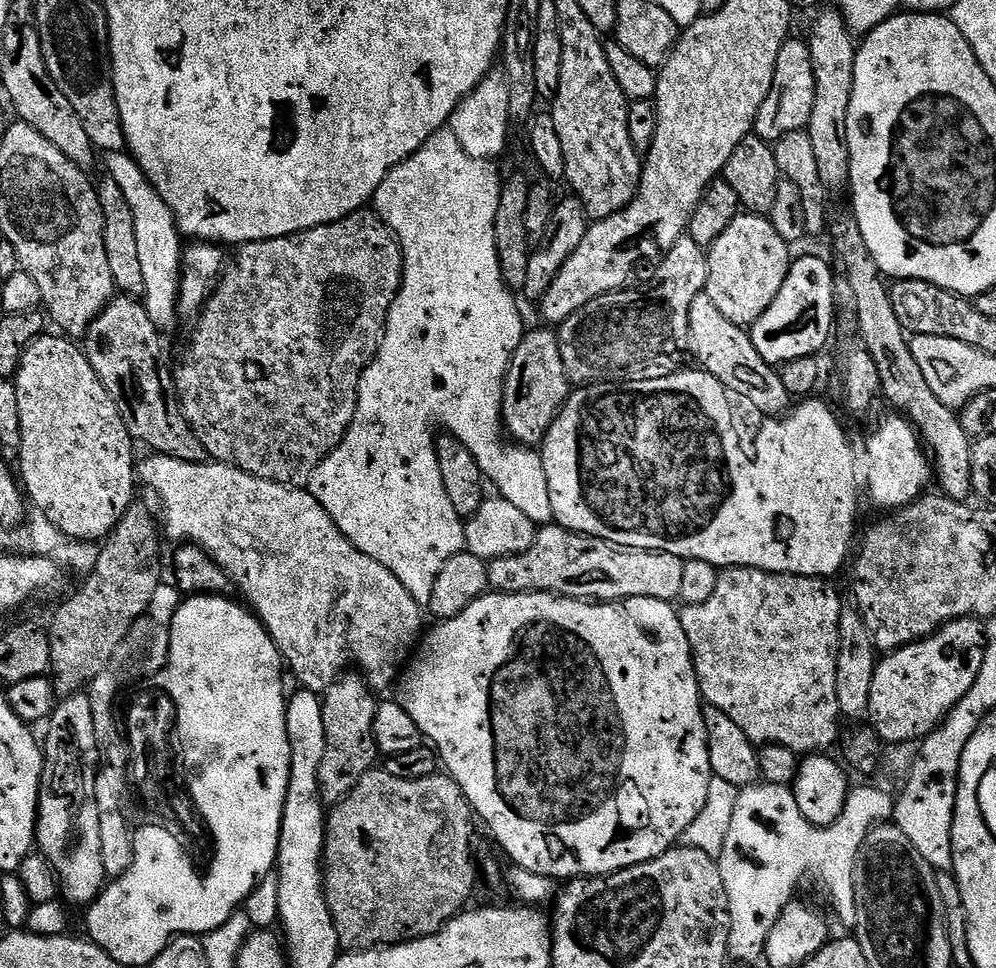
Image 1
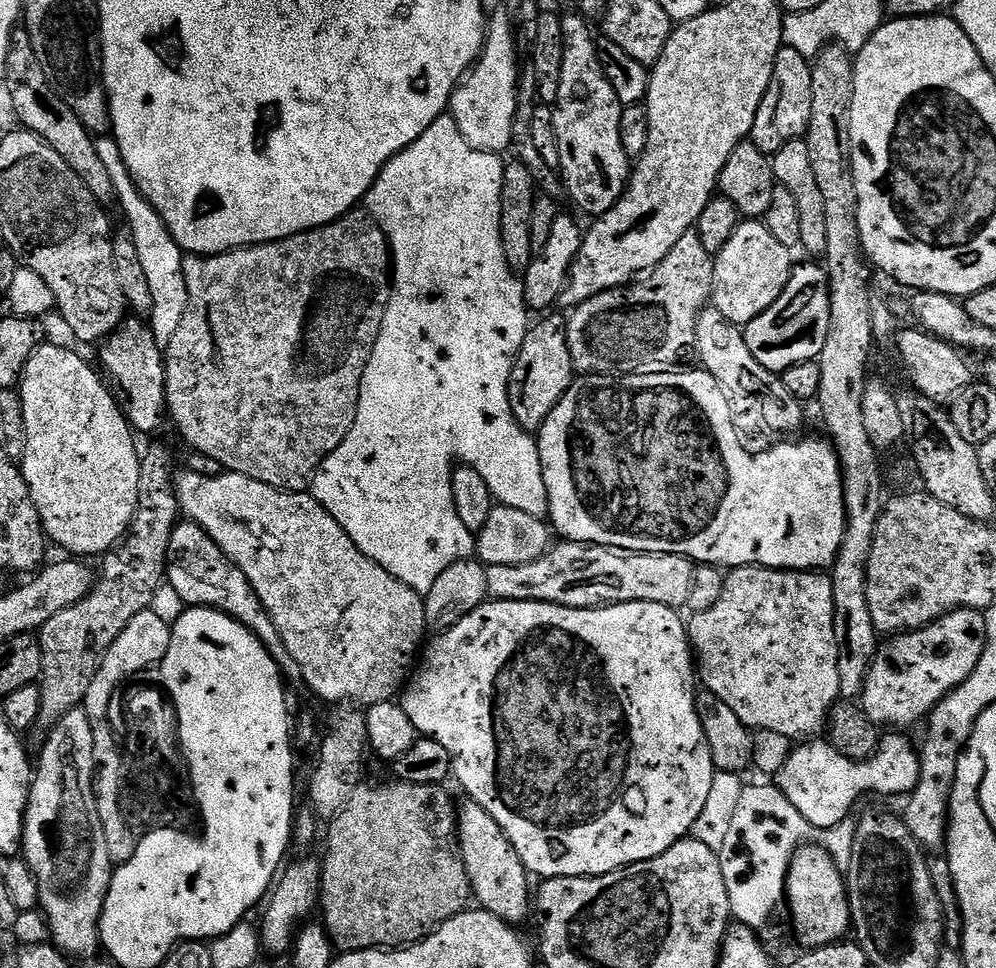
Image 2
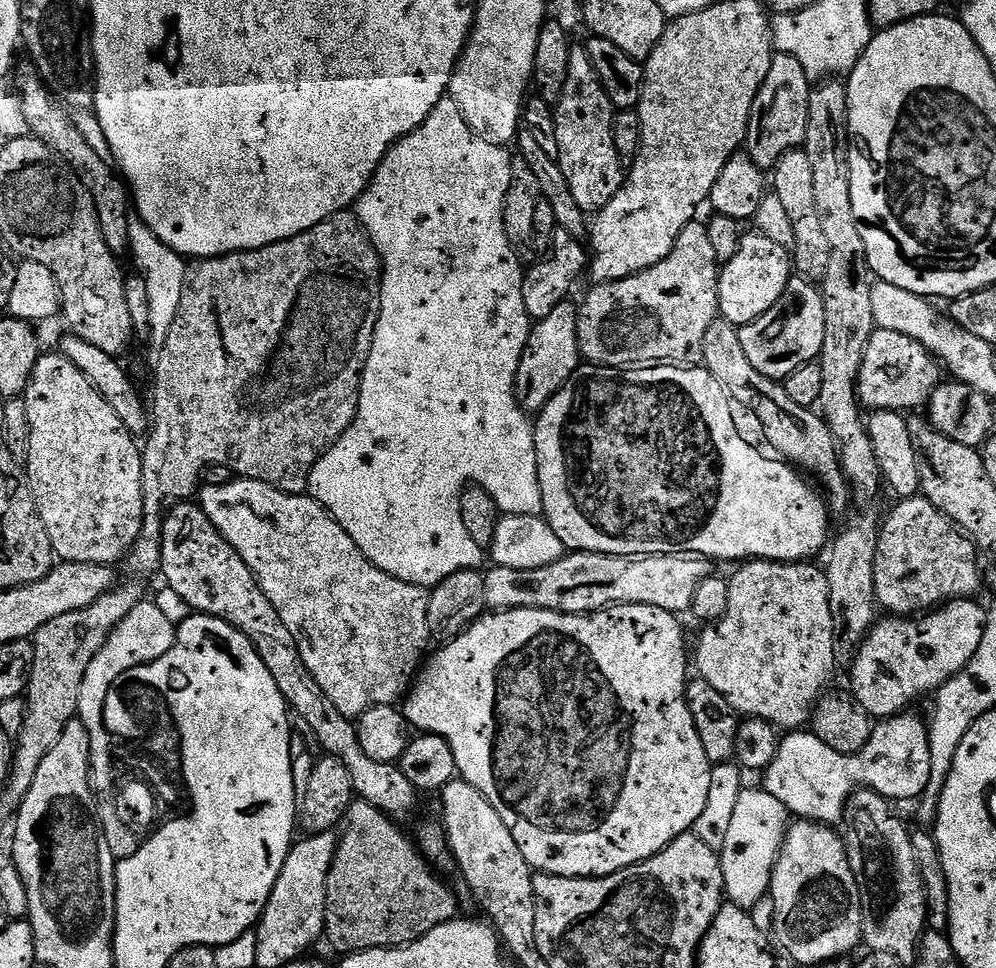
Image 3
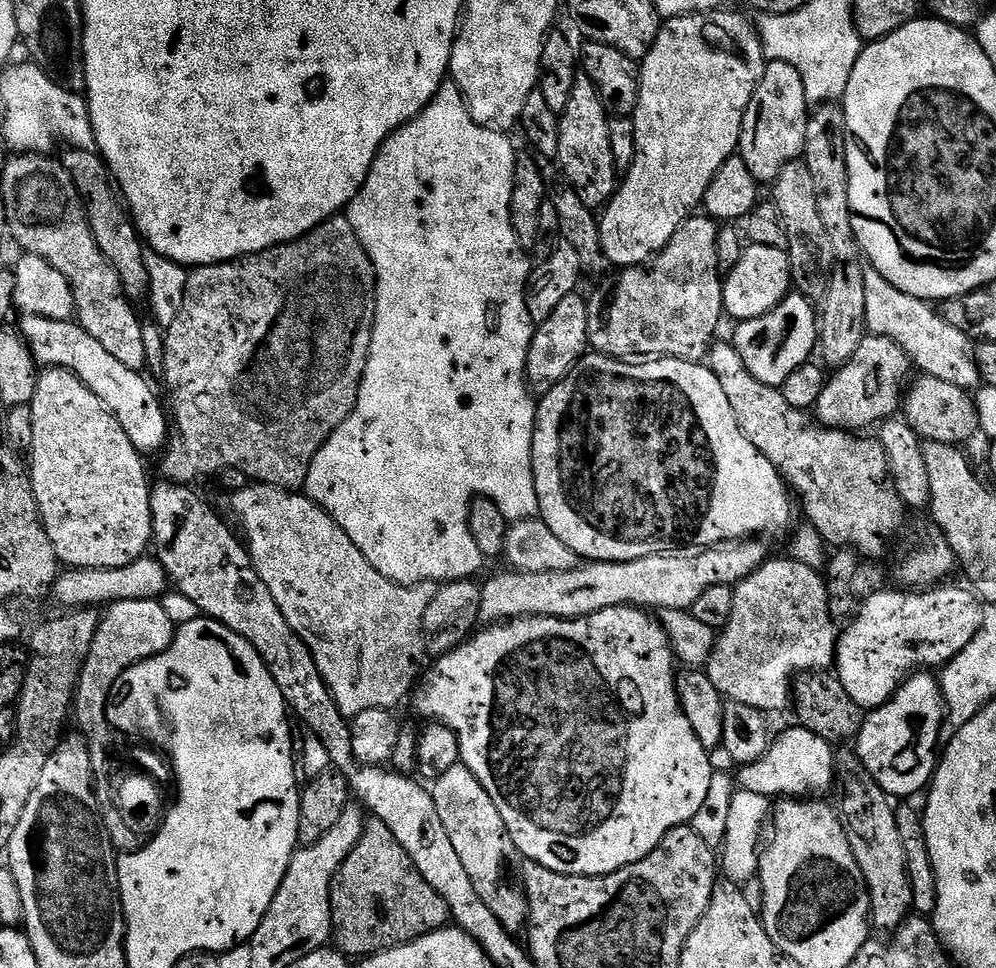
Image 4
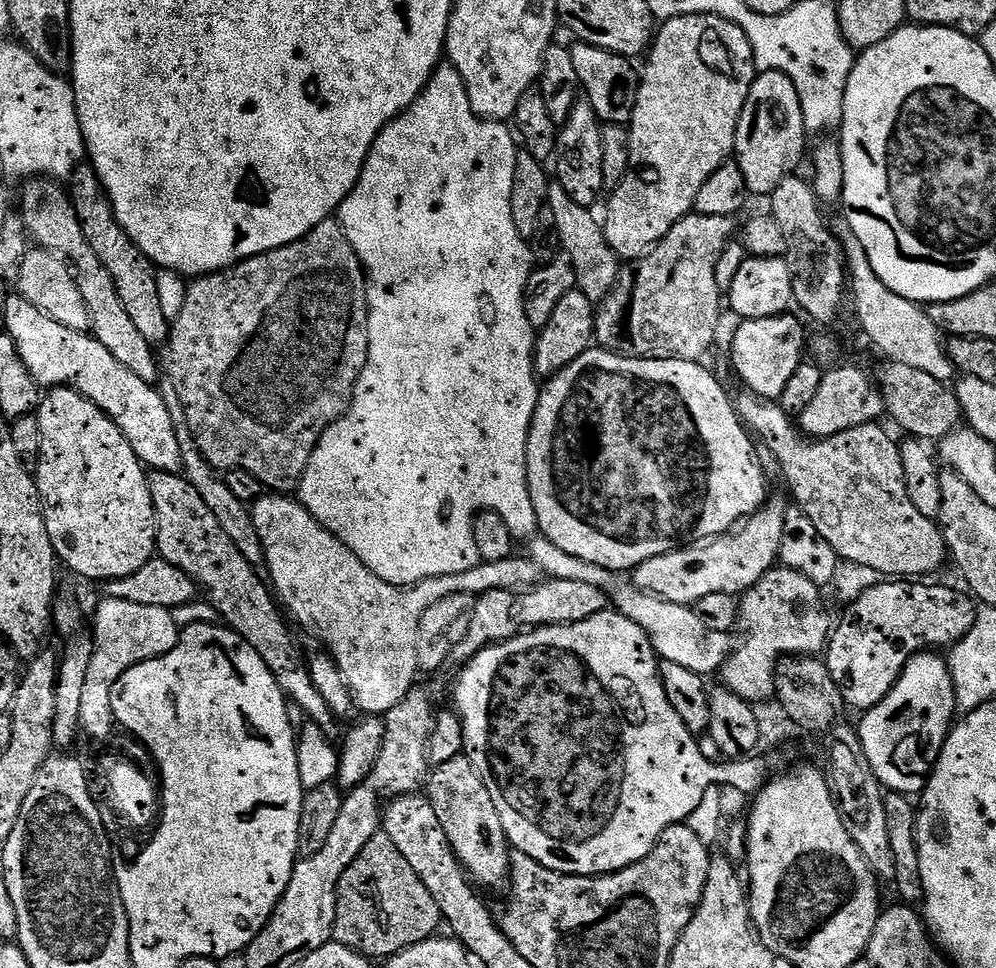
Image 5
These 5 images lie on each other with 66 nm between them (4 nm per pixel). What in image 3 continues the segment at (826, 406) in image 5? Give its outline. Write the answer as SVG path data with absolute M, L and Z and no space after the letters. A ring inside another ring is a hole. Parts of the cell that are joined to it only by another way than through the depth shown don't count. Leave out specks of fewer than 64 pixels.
M876 328L870 334L870 342L866 342L866 354L856 379L856 394L865 409L903 413L904 408L920 410L923 404L925 407L941 382L942 365L935 356L931 356L926 346L906 338L906 334Z

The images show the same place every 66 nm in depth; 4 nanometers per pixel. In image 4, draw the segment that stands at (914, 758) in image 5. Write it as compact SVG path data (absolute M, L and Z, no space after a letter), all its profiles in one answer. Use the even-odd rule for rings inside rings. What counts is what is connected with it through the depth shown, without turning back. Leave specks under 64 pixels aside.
M925 670L909 676L888 703L871 709L863 717L860 734L854 741L854 751L864 770L876 779L889 797L912 798L908 796L923 793L931 785L938 763L938 749L942 744L945 715L940 681L931 671Z

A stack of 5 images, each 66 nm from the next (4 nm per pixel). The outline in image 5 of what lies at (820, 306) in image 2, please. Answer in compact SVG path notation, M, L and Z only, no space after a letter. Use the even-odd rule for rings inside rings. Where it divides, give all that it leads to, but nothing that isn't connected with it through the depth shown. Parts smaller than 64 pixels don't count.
M792 314L774 318L746 320L739 325L736 337L732 340L731 367L735 375L740 375L743 387L764 400L779 401L786 381L794 375L794 370L802 363L800 351L805 351L806 336L804 328L792 317Z

